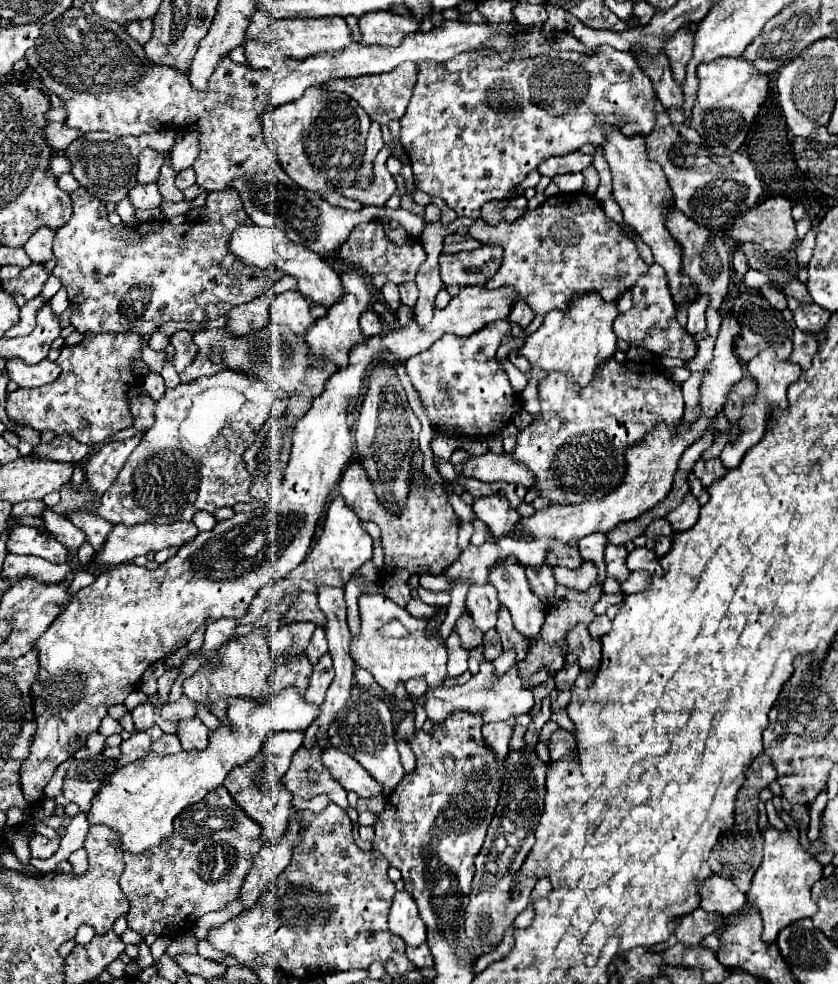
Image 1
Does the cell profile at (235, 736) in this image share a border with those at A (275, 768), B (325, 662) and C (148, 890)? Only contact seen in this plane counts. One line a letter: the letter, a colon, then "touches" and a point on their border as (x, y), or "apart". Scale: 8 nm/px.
A: touches (280, 732)
B: touches (310, 701)
C: touches (172, 823)

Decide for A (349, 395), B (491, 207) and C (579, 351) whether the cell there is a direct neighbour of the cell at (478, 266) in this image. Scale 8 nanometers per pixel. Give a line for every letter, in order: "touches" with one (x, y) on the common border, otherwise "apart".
A: touches (471, 285)
B: apart
C: apart

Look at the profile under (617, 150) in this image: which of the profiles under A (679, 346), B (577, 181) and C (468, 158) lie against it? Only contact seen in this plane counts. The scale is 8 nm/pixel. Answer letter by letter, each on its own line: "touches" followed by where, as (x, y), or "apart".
A: touches (667, 280)
B: apart
C: touches (621, 131)

